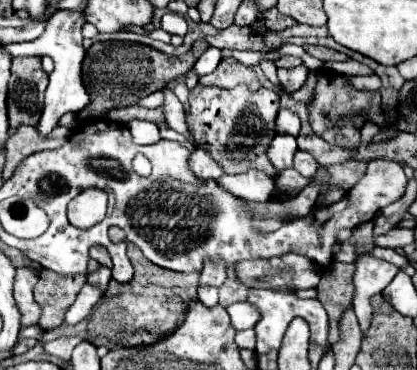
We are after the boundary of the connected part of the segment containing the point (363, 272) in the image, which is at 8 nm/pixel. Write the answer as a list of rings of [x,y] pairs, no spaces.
[[[358,255],[354,263],[356,263],[354,311],[356,311],[362,333],[366,333],[368,327],[370,327],[370,315],[372,315],[370,297],[380,293],[394,279],[394,275],[400,269],[396,265],[392,265],[392,263],[386,263],[386,261],[368,257],[368,255]]]

